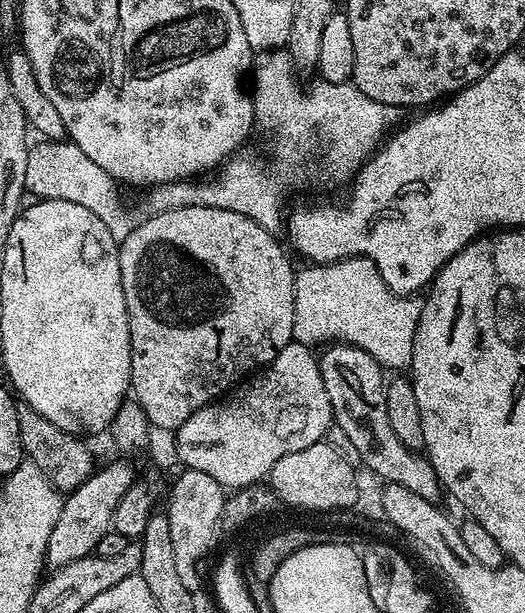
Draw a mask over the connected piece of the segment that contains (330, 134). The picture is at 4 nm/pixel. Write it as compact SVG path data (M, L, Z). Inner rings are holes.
M284 48L261 50L252 59L252 107L259 129L272 133L272 159L269 162L263 162L260 158L244 158L241 162L232 160L219 171L221 174L218 178L212 178L209 182L163 182L147 191L144 202L127 206L116 191L117 180L104 169L98 168L98 164L94 164L94 160L90 160L82 148L78 148L71 140L40 140L29 148L25 191L33 194L31 197L36 200L70 200L70 204L82 204L82 208L90 208L90 212L94 212L94 216L98 216L98 220L110 228L110 236L114 236L118 244L124 242L126 236L130 236L130 232L134 232L134 228L141 226L148 218L187 206L226 208L226 212L238 212L262 228L279 231L279 226L280 229L282 226L280 209L292 186L300 186L308 181L347 183L380 149L390 131L402 122L401 107L370 100L370 96L366 96L366 92L362 92L350 80L338 84L316 80L304 94L304 86L296 79L296 73L298 70L292 55Z

